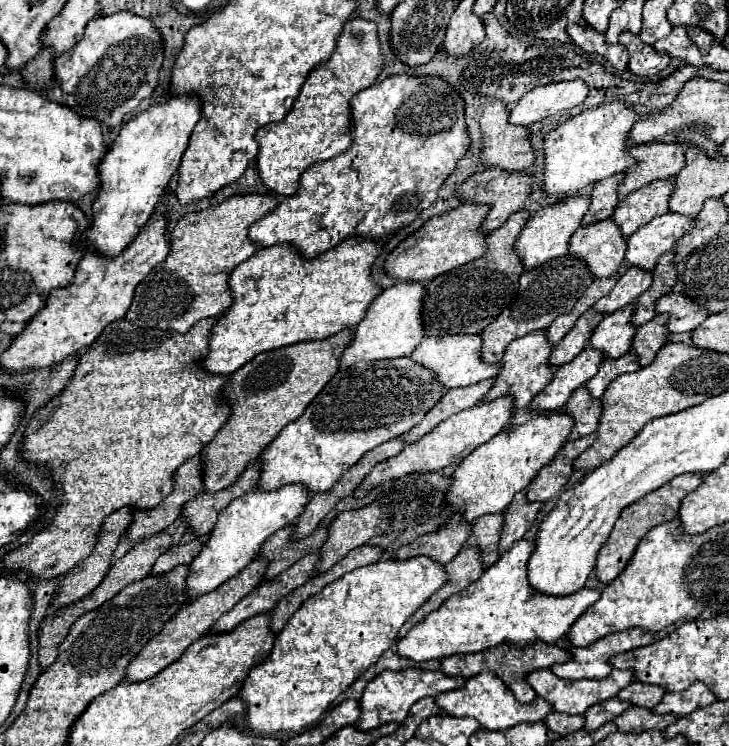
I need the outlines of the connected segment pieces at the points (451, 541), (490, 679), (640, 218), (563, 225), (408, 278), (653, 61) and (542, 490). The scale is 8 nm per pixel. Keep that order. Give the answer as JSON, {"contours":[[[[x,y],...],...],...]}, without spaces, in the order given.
{"contours":[[[[455,514],[443,528],[423,534],[419,536],[419,540],[401,546],[395,554],[395,560],[407,560],[417,554],[425,554],[439,564],[447,564],[463,548],[469,534],[471,534],[471,524],[463,522],[461,516]]],[[[483,672],[479,676],[469,678],[463,688],[439,694],[435,698],[435,702],[449,716],[469,716],[469,718],[475,718],[487,730],[507,730],[507,728],[511,728],[511,726],[515,726],[519,722],[539,722],[539,720],[543,720],[553,710],[551,704],[547,704],[541,698],[537,698],[533,704],[521,704],[513,696],[513,692],[505,686],[505,682],[499,676],[495,676],[493,672]]],[[[673,180],[651,182],[631,194],[627,194],[617,206],[611,220],[619,226],[623,238],[629,238],[639,226],[651,222],[651,218],[667,214],[667,198],[673,192]]],[[[577,194],[577,196],[569,196],[567,200],[563,200],[559,204],[545,206],[535,216],[531,216],[515,240],[515,254],[521,256],[523,268],[525,270],[537,268],[539,264],[545,264],[547,260],[565,256],[567,254],[567,242],[569,242],[571,234],[581,226],[581,218],[587,212],[587,208],[589,208],[589,196]]],[[[461,204],[455,210],[433,216],[387,256],[383,264],[385,274],[397,282],[427,282],[443,272],[449,272],[479,258],[487,248],[485,234],[479,232],[487,210],[489,208],[483,204]]],[[[623,32],[619,36],[619,44],[623,44],[623,48],[627,48],[629,70],[637,76],[657,76],[667,68],[667,64],[671,60],[667,54],[657,52],[653,46],[643,44],[641,38],[631,32]]],[[[589,434],[589,436],[583,436],[579,440],[573,440],[573,442],[567,442],[557,454],[555,458],[545,464],[537,476],[529,482],[527,486],[527,500],[531,502],[545,502],[549,498],[553,498],[561,486],[567,482],[567,478],[571,476],[573,468],[573,460],[583,452],[587,450],[595,440],[595,434]]]]}

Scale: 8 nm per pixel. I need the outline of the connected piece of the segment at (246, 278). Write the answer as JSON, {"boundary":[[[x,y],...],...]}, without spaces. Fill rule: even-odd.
{"boundary":[[[343,240],[313,260],[301,258],[291,246],[261,248],[229,276],[231,306],[219,316],[209,336],[209,352],[199,360],[211,374],[229,376],[261,352],[305,340],[323,340],[363,320],[367,306],[381,292],[371,280],[371,266],[381,246],[373,240]]]}

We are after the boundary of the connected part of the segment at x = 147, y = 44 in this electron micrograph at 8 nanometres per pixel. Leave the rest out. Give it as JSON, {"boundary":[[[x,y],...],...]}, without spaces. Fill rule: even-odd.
{"boundary":[[[131,12],[99,16],[87,22],[83,38],[71,48],[71,52],[65,52],[55,58],[53,62],[55,78],[53,78],[53,84],[45,90],[45,96],[53,102],[69,106],[83,118],[99,120],[103,128],[119,128],[125,116],[131,114],[141,104],[141,100],[151,96],[159,80],[161,62],[163,62],[161,34],[155,30],[155,26],[147,18],[135,16]]]}

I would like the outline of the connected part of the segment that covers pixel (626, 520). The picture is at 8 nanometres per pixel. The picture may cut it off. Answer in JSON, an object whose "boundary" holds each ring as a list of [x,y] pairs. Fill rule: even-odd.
{"boundary":[[[683,474],[683,476],[677,476],[675,480],[669,480],[669,482],[663,484],[661,488],[649,492],[647,496],[639,498],[635,504],[629,504],[629,506],[621,512],[621,516],[619,516],[617,524],[613,526],[607,542],[605,542],[603,548],[599,550],[597,566],[595,566],[597,580],[599,580],[601,584],[613,582],[613,580],[617,578],[617,574],[619,574],[619,572],[625,568],[625,564],[629,562],[629,558],[631,558],[637,542],[643,538],[643,534],[647,534],[647,532],[649,532],[653,526],[657,526],[657,524],[663,524],[663,522],[667,522],[667,520],[677,518],[677,510],[679,510],[679,504],[681,504],[681,500],[683,500],[683,496],[689,494],[691,490],[695,490],[695,488],[699,486],[699,482],[701,482],[701,476],[699,476],[699,474]]]}

